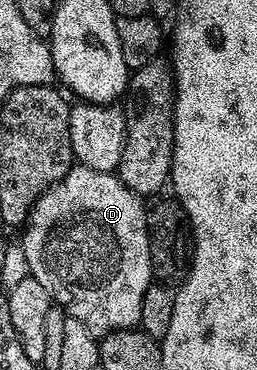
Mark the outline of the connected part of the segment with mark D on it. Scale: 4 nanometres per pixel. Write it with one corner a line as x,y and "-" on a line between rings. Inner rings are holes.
73,165
62,179
38,197
20,244
28,259
30,276
40,282
48,296
69,317
80,320
88,332
101,340
113,330
133,330
140,320
144,292
152,284
154,269
150,259
150,223
141,197
126,187
117,173
96,172
87,166

